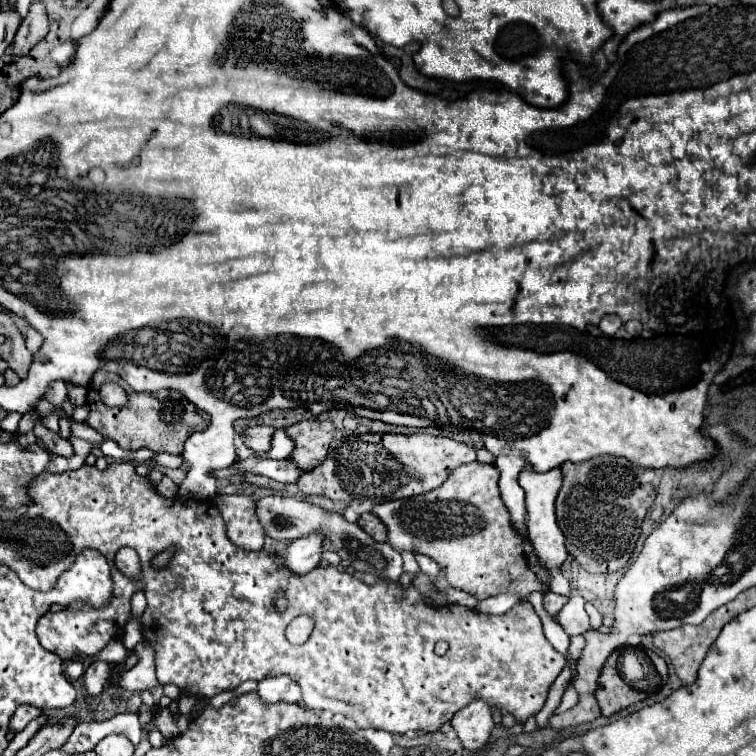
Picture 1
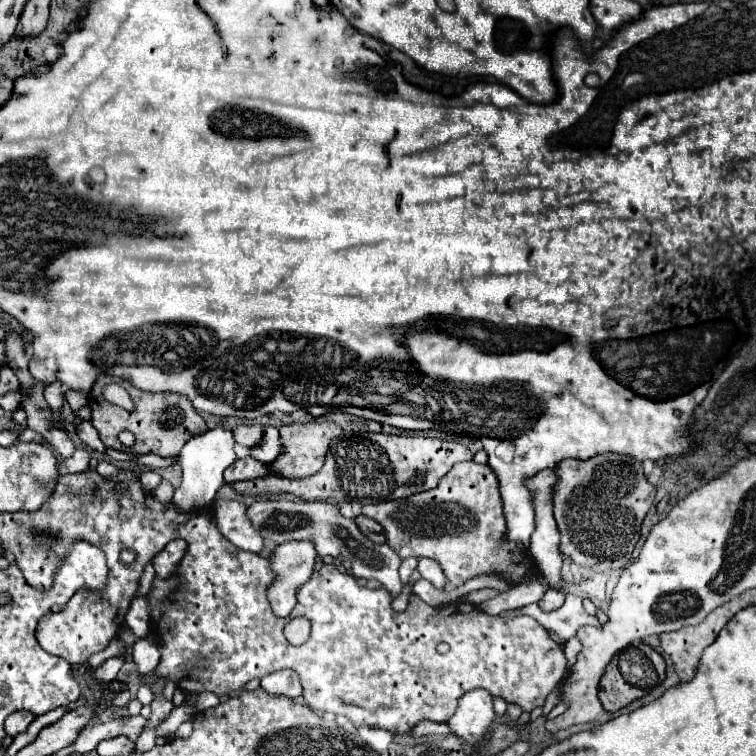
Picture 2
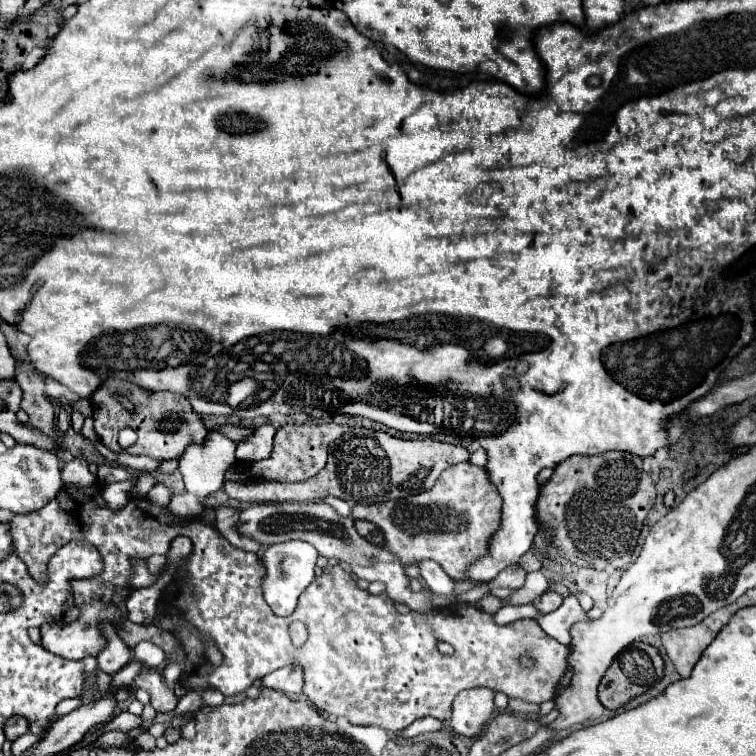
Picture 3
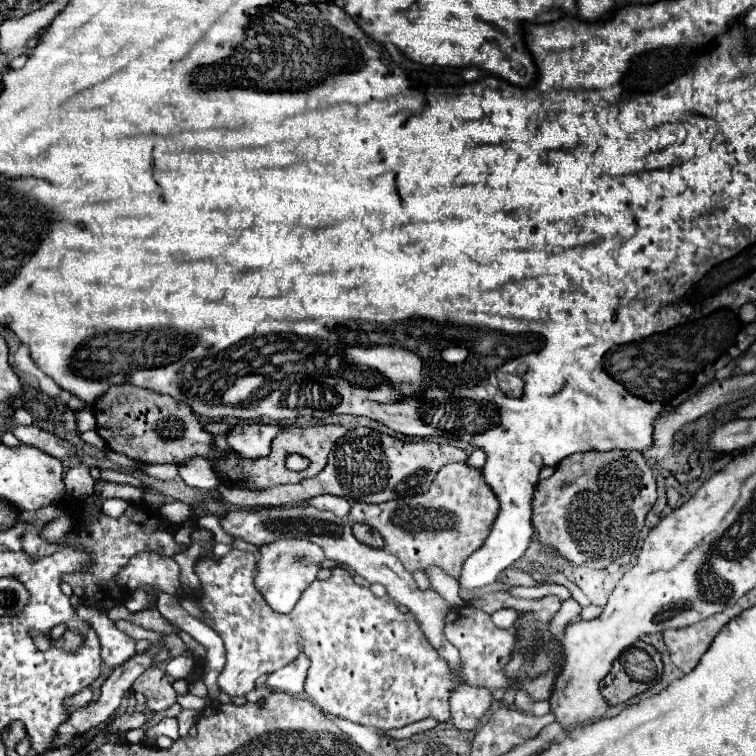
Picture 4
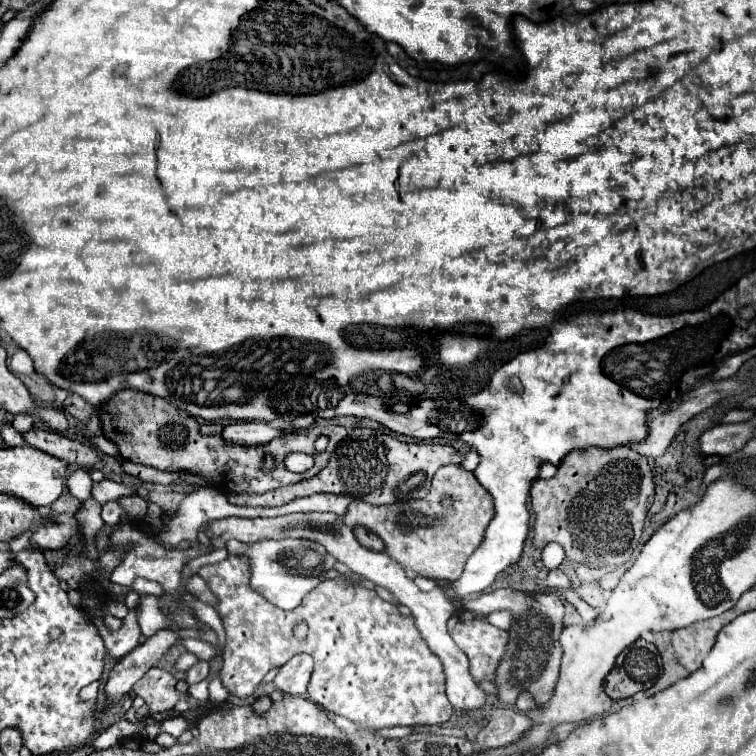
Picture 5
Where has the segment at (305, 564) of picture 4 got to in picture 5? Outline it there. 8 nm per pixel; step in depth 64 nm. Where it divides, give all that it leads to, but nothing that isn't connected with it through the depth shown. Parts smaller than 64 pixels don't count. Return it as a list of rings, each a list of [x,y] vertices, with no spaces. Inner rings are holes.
[[[286,538],[286,540],[264,540],[264,542],[254,542],[254,544],[244,544],[244,542],[238,542],[238,540],[230,540],[226,544],[226,550],[234,556],[244,556],[248,558],[248,564],[250,564],[250,588],[258,594],[262,594],[268,602],[272,602],[274,606],[282,608],[282,610],[294,610],[304,594],[308,594],[310,590],[314,590],[322,580],[324,576],[318,576],[318,574],[296,574],[296,572],[290,572],[288,568],[296,570],[296,568],[302,568],[302,556],[296,556],[296,552],[302,552],[302,550],[314,550],[320,558],[324,558],[326,550],[324,546],[312,542],[312,540],[292,540],[292,538]]]

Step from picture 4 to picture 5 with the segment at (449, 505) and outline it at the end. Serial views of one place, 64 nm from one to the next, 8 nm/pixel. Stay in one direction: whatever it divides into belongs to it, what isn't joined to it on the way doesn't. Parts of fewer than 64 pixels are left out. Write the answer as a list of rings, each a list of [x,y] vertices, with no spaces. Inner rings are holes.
[[[444,466],[434,474],[432,490],[426,500],[412,500],[408,502],[408,512],[402,510],[400,504],[392,506],[358,506],[358,514],[344,514],[342,522],[350,528],[364,526],[370,532],[378,534],[386,542],[386,554],[398,562],[408,578],[424,576],[430,580],[446,580],[454,582],[460,578],[468,556],[480,546],[484,530],[494,516],[494,502],[492,496],[480,486],[472,472],[462,470],[460,466]],[[442,496],[452,496],[454,506],[444,510],[440,506]],[[408,516],[424,516],[428,526],[412,524]],[[408,524],[408,526],[406,526]],[[392,536],[392,548],[388,546]]]

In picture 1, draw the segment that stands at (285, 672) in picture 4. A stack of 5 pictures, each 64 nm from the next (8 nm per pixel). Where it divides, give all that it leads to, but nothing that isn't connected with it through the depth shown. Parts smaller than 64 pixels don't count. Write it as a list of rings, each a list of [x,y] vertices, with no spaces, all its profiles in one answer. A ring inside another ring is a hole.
[[[272,676],[258,682],[258,694],[264,702],[292,702],[300,704],[300,686],[288,676]]]

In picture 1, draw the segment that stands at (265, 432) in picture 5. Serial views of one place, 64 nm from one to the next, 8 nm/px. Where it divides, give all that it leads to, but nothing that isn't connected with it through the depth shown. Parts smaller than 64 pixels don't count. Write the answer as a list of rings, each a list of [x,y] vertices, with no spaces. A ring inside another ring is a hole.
[[[274,430],[270,450],[268,450],[268,452],[264,452],[262,456],[264,456],[264,458],[280,460],[280,458],[288,458],[292,450],[294,450],[294,442],[284,434],[284,430]]]

